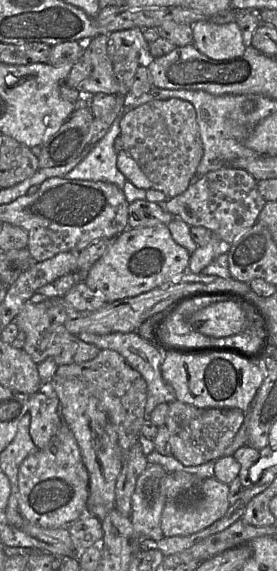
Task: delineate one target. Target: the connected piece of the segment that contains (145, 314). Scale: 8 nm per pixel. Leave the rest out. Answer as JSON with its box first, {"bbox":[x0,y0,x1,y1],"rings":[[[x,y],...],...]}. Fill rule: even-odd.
{"bbox":[46,271,251,336],"rings":[[[186,271],[178,278],[158,286],[150,291],[137,295],[119,299],[110,303],[106,303],[103,307],[94,311],[79,311],[66,302],[64,297],[46,298],[51,301],[51,315],[53,318],[64,325],[66,330],[77,336],[80,333],[91,333],[96,335],[106,335],[110,333],[131,333],[136,332],[141,324],[153,318],[158,313],[162,312],[174,300],[189,292],[196,290],[216,290],[232,294],[236,294],[250,301],[245,294],[251,289],[248,283],[237,281],[233,278],[221,278],[215,275],[194,274]]]}

